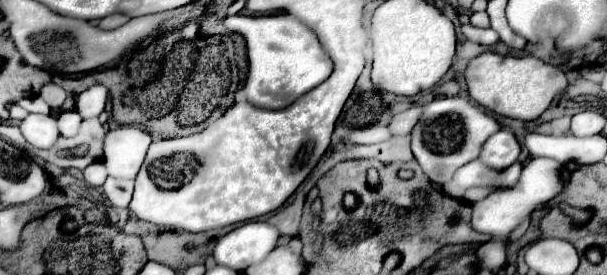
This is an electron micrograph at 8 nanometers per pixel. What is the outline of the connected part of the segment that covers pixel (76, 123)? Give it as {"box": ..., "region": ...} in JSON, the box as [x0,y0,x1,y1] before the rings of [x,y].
{"box":[58,111,82,137],"region":[[[64,111],[58,115],[58,127],[62,137],[74,137],[80,129],[82,117],[78,115],[78,111]]]}

